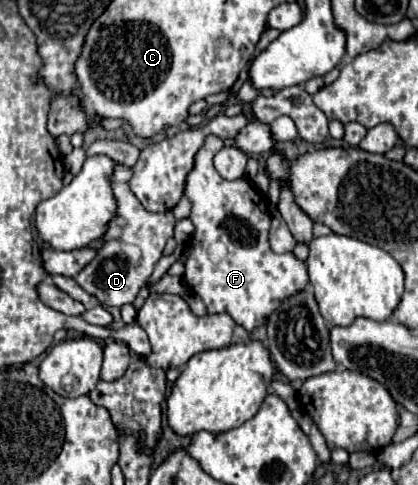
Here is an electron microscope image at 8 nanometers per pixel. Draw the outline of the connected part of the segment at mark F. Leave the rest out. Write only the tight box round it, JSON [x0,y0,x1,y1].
[185,136,309,332]

